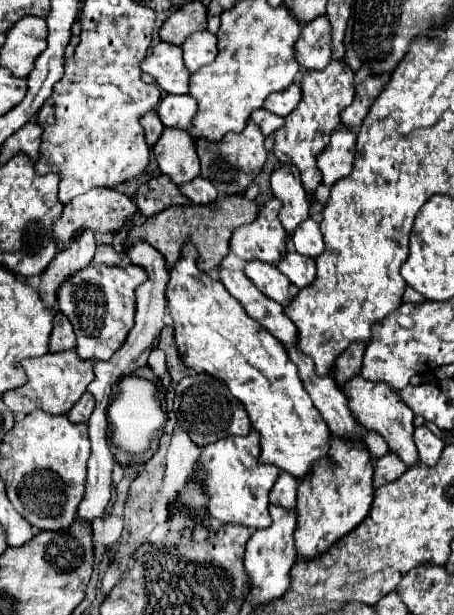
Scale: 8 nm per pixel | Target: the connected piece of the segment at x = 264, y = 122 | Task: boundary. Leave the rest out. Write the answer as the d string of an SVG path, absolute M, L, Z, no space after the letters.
M265 108L255 110L255 112L251 114L251 120L261 128L261 132L263 132L265 136L271 136L275 130L279 130L279 128L285 124L285 118L275 116L275 114L269 114Z

